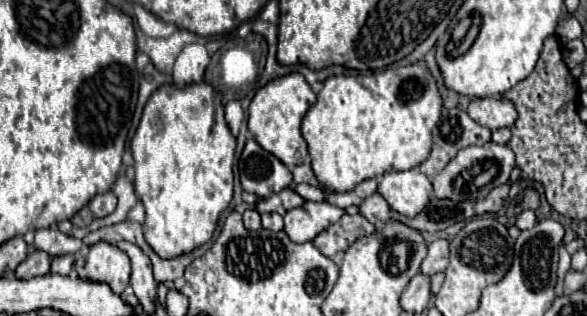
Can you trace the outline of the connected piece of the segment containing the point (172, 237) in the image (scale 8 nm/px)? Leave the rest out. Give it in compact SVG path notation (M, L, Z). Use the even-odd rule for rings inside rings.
M206 81L192 83L186 87L176 87L166 83L152 93L148 99L140 125L130 143L134 157L134 189L146 209L144 237L148 245L164 259L178 257L182 253L194 251L198 245L210 241L220 213L232 201L232 161L236 149L236 137L232 135L226 117L222 95L216 95L214 87Z

